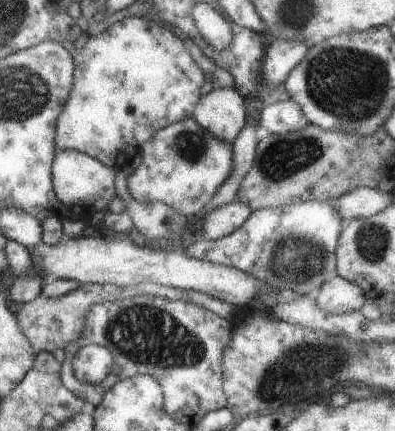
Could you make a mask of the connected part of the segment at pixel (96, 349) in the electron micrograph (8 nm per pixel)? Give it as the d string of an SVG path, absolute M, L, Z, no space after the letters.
M87 345L75 352L71 361L73 376L79 382L98 383L113 366L110 352L99 345Z

